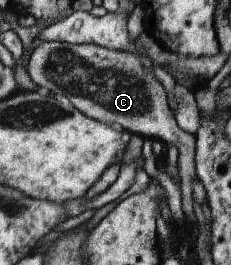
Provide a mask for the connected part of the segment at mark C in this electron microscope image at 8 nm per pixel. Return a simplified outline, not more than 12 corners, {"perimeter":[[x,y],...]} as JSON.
{"perimeter":[[43,42],[31,80],[86,117],[179,149],[197,224],[195,135],[138,53]]}

